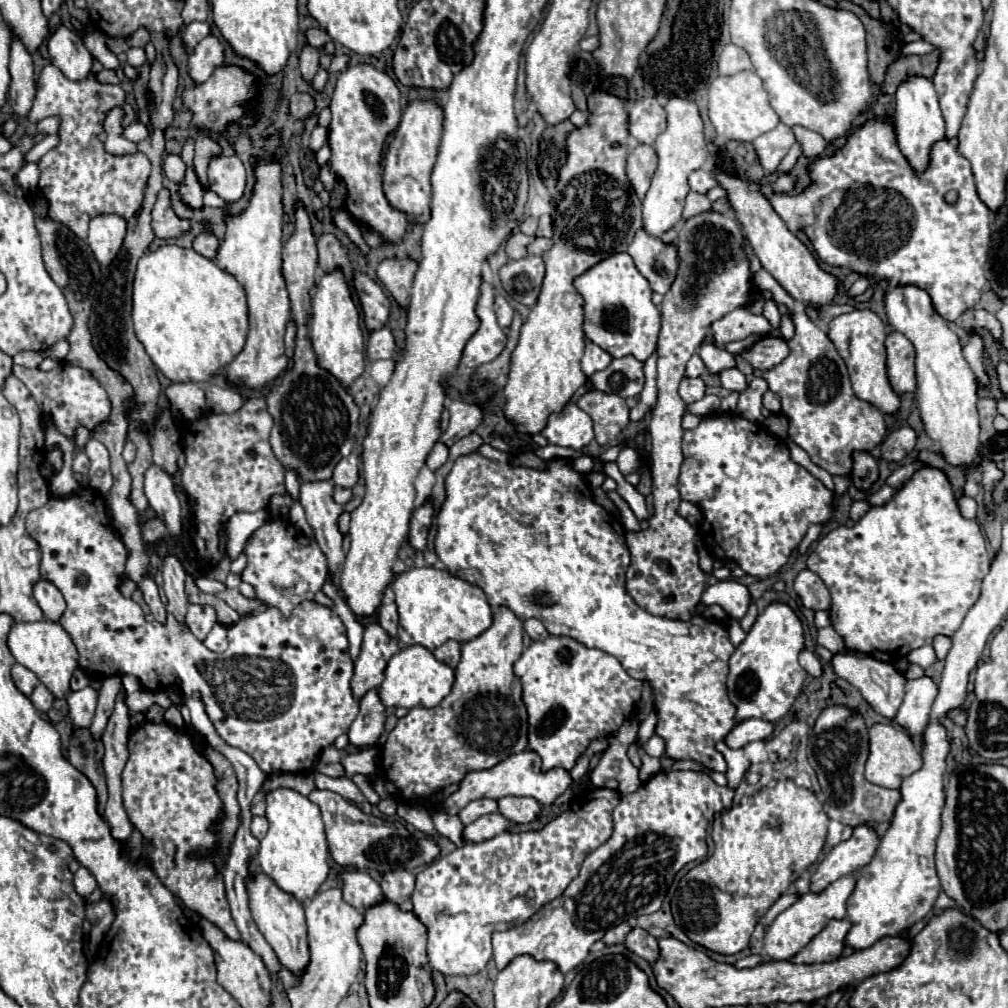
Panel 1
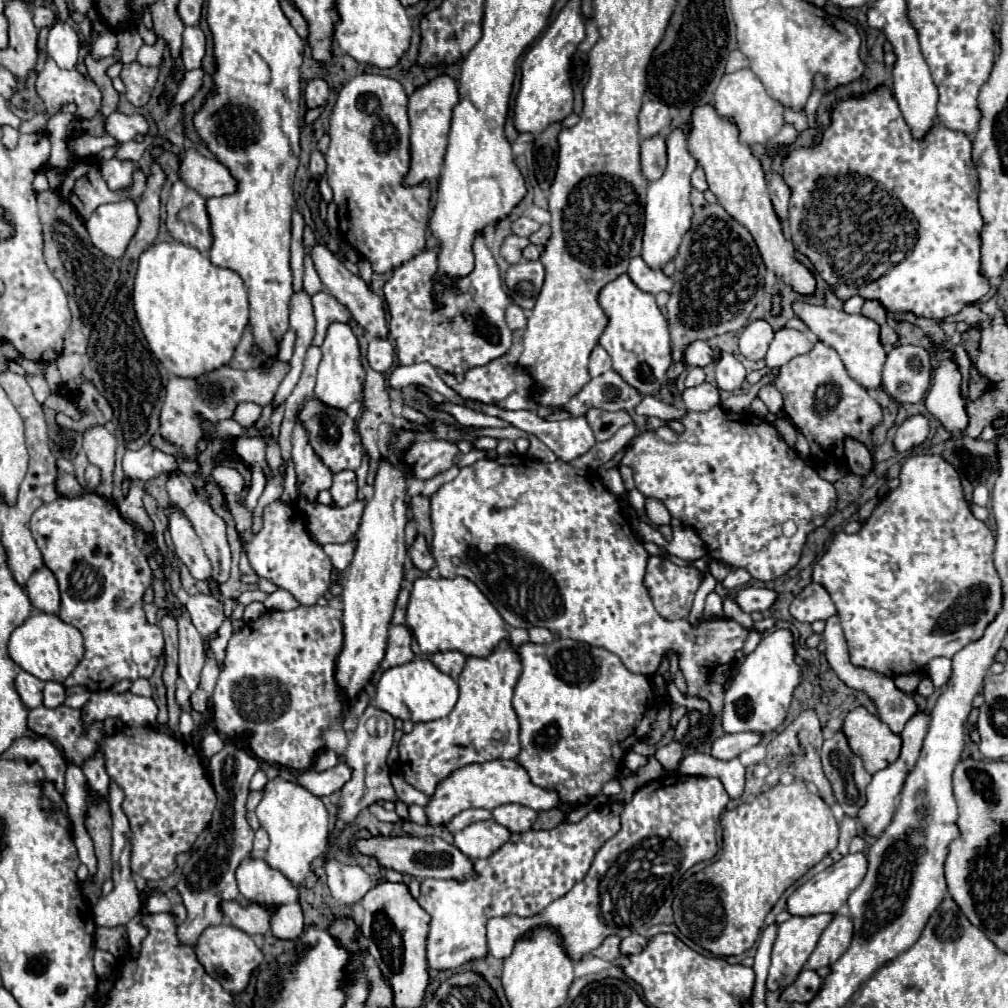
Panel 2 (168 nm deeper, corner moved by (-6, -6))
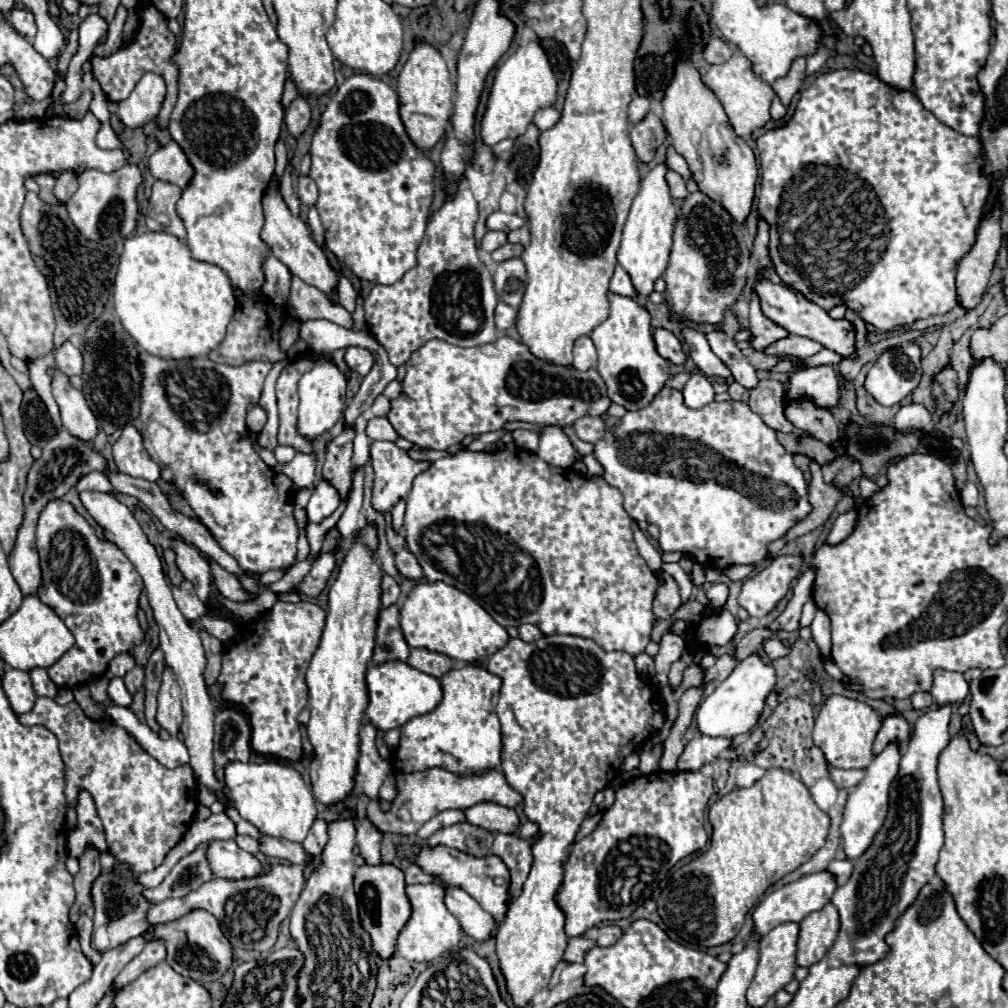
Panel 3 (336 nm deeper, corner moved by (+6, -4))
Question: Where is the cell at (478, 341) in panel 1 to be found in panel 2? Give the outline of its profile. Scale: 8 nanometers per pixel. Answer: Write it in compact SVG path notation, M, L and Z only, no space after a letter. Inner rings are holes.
M476 237L474 257L474 271L458 281L460 291L446 289L438 295L438 301L444 303L442 309L434 309L432 303L436 249L422 251L392 271L392 277L384 285L384 297L390 313L390 339L396 343L402 365L426 361L444 373L464 375L464 371L488 365L492 359L508 353L512 345L512 331L504 321L508 297L502 289L498 265L484 243L484 237Z

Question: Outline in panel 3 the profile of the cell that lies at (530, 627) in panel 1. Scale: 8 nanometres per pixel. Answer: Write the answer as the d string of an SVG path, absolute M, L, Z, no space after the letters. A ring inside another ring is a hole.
M520 625L518 631L520 631L520 639L526 641L526 643L536 641L536 639L542 637L542 631L540 631L536 625Z

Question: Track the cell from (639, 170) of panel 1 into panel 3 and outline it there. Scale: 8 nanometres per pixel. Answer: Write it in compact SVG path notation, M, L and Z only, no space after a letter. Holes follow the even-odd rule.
M650 111L644 121L630 127L630 139L638 159L650 163L654 159L656 149L666 141L666 129L662 125L662 119Z

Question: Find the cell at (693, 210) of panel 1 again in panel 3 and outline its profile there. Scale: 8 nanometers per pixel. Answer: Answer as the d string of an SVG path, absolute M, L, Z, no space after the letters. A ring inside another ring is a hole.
M668 169L668 173L666 173L666 181L668 181L670 193L672 193L674 199L684 199L684 197L688 195L688 191L686 191L686 183L684 183L684 179L682 179L676 171Z

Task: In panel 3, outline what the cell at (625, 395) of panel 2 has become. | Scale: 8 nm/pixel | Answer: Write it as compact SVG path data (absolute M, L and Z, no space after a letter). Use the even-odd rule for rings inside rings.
M504 335L488 345L456 347L440 339L426 341L406 361L406 377L402 381L400 397L390 401L390 413L386 415L398 437L408 439L414 449L450 449L460 445L466 435L482 435L502 429L508 421L526 421L534 425L572 425L584 415L604 415L610 407L606 385L596 369L578 371L574 367L554 365L538 359L530 349Z

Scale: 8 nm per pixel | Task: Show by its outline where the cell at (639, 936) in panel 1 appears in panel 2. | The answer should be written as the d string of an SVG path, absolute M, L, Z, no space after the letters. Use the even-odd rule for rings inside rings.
M632 933L630 937L624 937L624 939L622 939L620 951L622 951L624 955L636 955L636 953L640 953L646 945L648 945L648 939L646 939L646 937L642 937L642 935L638 935L638 933Z

